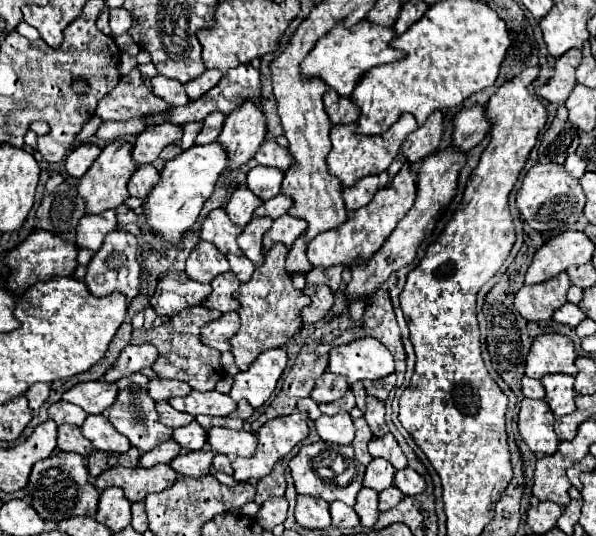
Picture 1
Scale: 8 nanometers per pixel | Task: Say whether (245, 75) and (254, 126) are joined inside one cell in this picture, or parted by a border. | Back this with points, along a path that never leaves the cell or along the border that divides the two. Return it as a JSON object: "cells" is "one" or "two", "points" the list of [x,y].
{"cells":"two","points":[[226,116],[247,101],[252,101],[258,106],[260,105]]}

